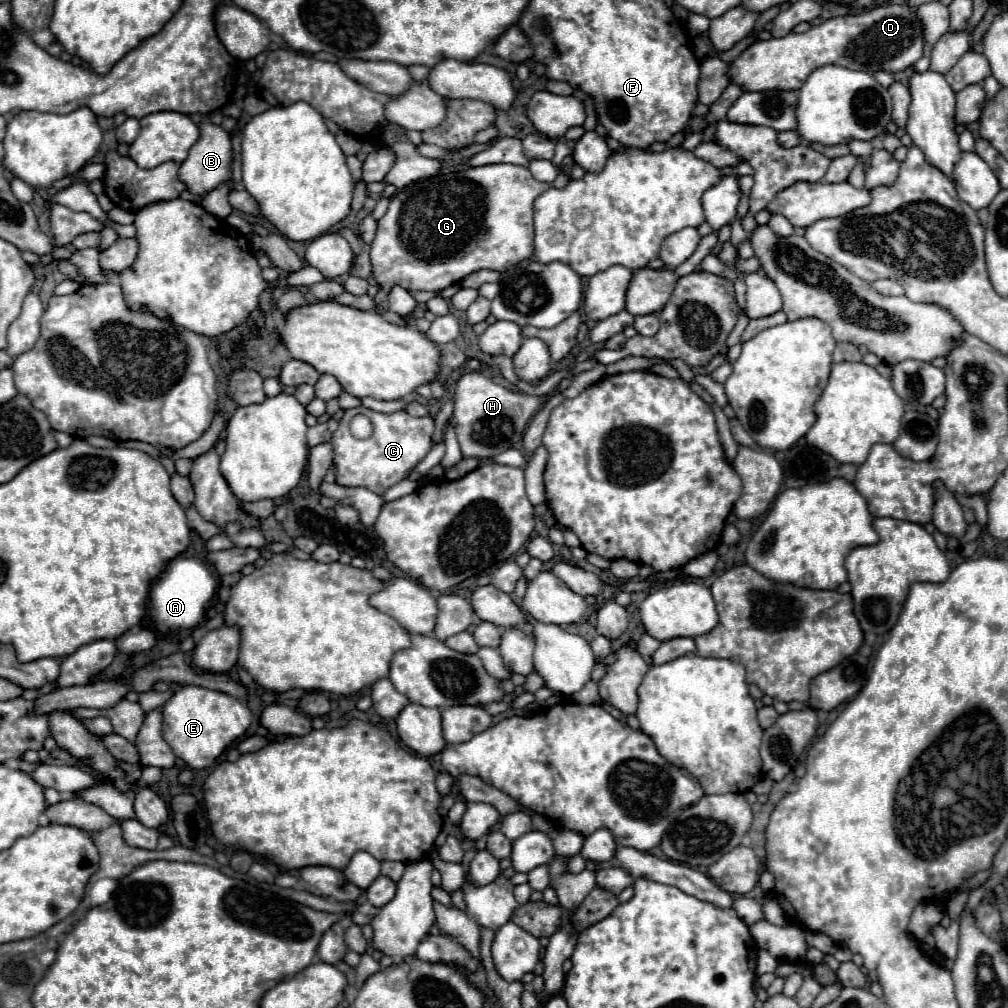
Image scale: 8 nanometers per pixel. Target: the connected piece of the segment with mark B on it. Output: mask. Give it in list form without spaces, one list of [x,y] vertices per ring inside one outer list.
[[[210,122],[200,124],[200,140],[196,146],[190,148],[188,158],[180,166],[180,180],[188,186],[194,194],[208,194],[214,190],[220,182],[228,180],[232,176],[232,142],[230,134],[222,130],[220,126],[214,126]]]

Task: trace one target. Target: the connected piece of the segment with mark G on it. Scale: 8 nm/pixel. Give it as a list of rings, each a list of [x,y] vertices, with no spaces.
[[[490,164],[480,168],[464,168],[458,172],[440,172],[432,178],[420,180],[390,200],[388,212],[378,220],[376,238],[370,244],[372,274],[386,294],[394,286],[406,290],[442,290],[460,284],[468,274],[488,268],[506,272],[514,264],[528,260],[534,254],[534,200],[550,190],[564,188],[570,178],[560,172],[554,182],[538,182],[528,168],[514,164]]]

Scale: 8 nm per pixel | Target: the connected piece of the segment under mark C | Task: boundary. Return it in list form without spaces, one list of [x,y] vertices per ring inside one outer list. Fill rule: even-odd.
[[[364,406],[346,410],[338,430],[332,436],[334,448],[334,466],[336,466],[336,482],[342,486],[364,486],[376,494],[384,494],[390,486],[408,478],[414,466],[432,450],[434,442],[434,418],[430,414],[422,418],[414,418],[408,412],[400,410],[394,414],[382,414],[368,410]],[[356,414],[364,414],[370,418],[374,432],[370,438],[354,438],[350,432],[350,420]]]

